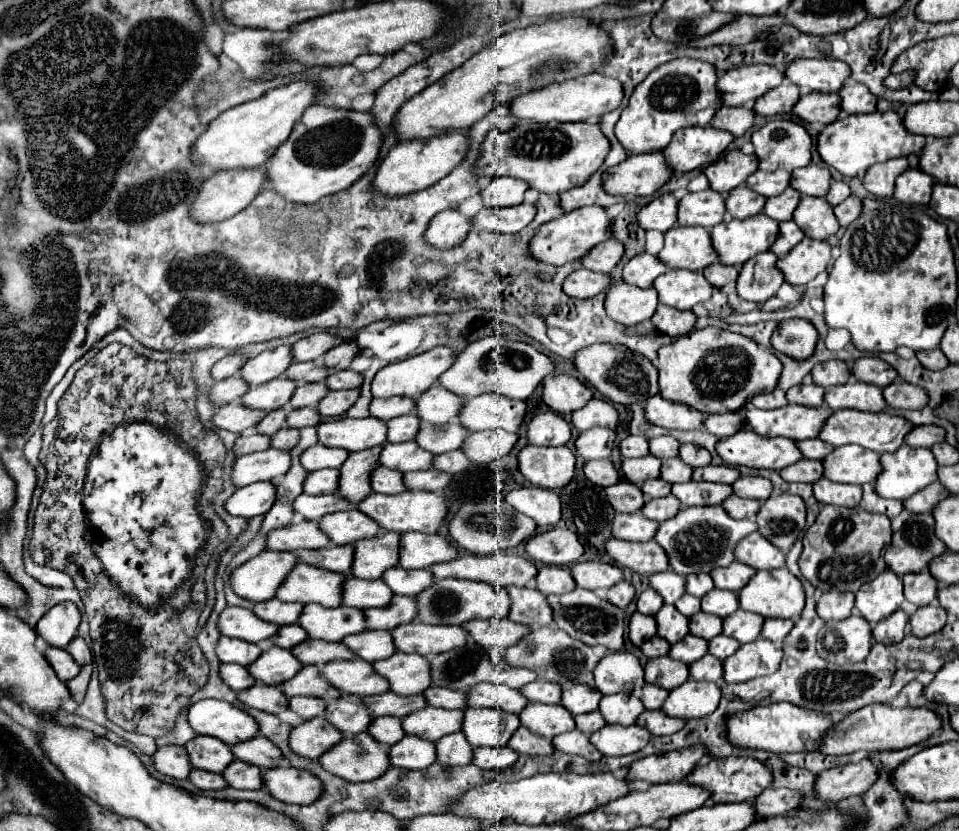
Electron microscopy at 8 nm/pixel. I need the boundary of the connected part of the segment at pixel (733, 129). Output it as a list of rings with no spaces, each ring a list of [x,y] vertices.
[[[721,106],[713,116],[711,126],[727,130],[735,136],[743,136],[755,122],[755,110],[747,106]]]

